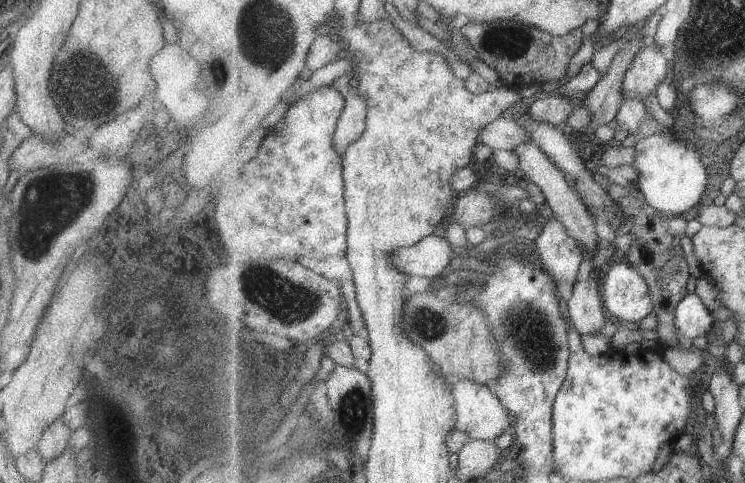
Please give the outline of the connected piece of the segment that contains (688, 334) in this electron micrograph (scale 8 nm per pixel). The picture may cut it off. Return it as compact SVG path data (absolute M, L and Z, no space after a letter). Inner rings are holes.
M692 292L686 298L680 299L676 312L676 326L679 334L686 338L707 338L714 328L714 314L712 309L702 300L698 292Z

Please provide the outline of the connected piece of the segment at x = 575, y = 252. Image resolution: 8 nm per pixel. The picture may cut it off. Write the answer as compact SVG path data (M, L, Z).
M556 214L550 218L532 248L544 270L553 273L558 283L566 280L576 286L584 262L584 248L568 234Z

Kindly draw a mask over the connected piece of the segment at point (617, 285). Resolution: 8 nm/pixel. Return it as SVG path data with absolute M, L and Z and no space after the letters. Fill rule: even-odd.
M630 263L614 264L603 284L604 304L612 319L639 324L654 312L656 297L649 280Z

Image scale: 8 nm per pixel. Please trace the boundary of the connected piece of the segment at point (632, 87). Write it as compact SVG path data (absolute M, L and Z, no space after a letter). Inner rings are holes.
M654 40L636 56L624 81L623 92L629 100L646 100L652 96L668 76L670 61Z

